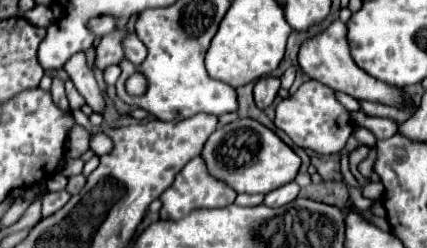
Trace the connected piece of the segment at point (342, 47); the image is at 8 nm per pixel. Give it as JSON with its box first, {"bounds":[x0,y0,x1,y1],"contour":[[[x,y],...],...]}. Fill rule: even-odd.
{"bounds":[298,20,404,108],"contour":[[[334,20],[320,36],[306,40],[306,44],[302,44],[300,54],[298,54],[300,68],[310,78],[330,86],[336,92],[350,94],[352,98],[356,98],[360,102],[362,100],[372,100],[372,102],[382,102],[382,104],[388,104],[388,106],[404,108],[404,90],[402,88],[390,86],[386,82],[380,82],[380,80],[372,78],[370,74],[366,74],[364,70],[360,70],[356,66],[356,62],[350,56],[350,46],[348,46],[348,40],[346,40],[346,32],[348,32],[346,24],[340,22],[340,20]]]}

